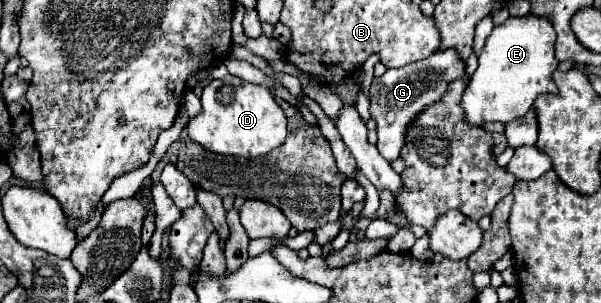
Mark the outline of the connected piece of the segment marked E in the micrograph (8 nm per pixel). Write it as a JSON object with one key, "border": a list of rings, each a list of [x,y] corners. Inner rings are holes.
{"border":[[[509,16],[503,24],[495,26],[479,54],[479,66],[463,94],[465,120],[473,126],[483,122],[511,122],[529,112],[539,94],[557,94],[553,72],[557,70],[555,58],[555,30],[543,16]]]}

